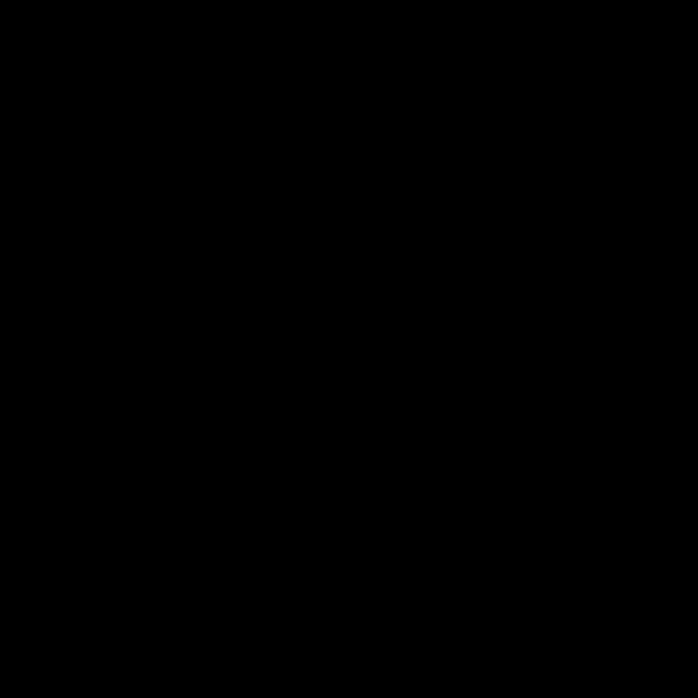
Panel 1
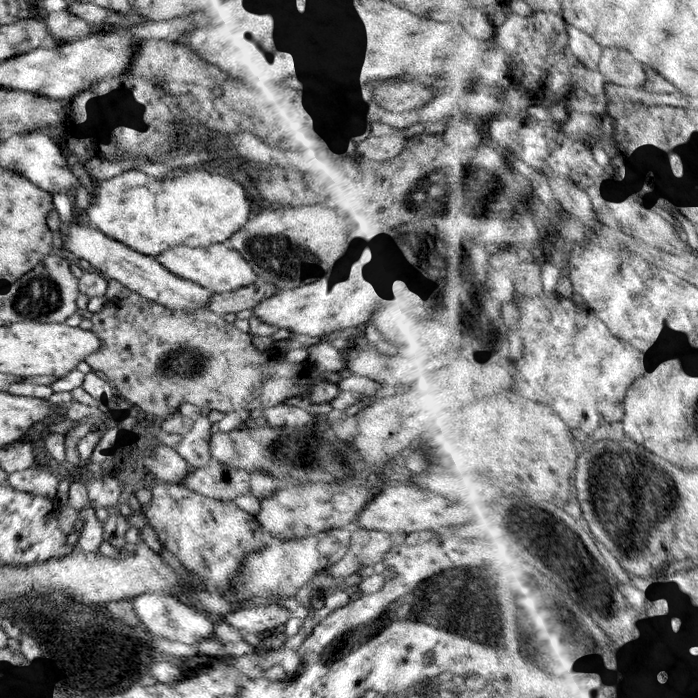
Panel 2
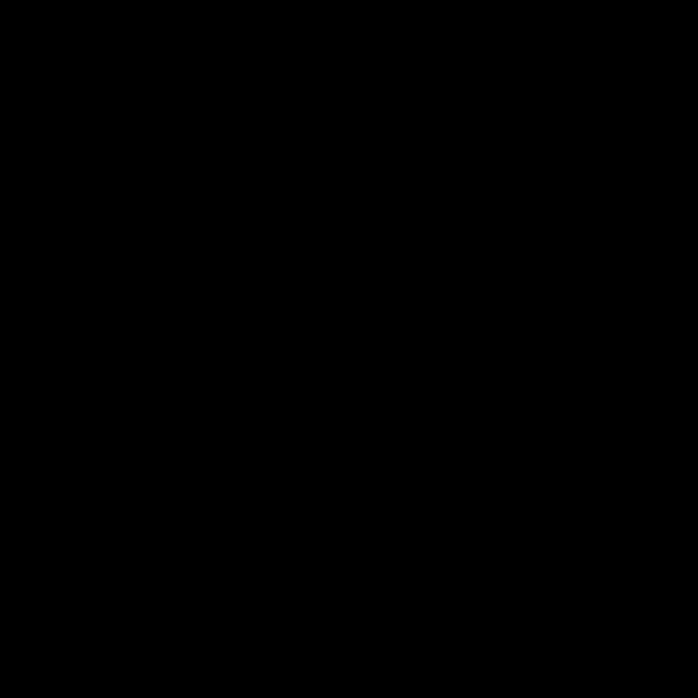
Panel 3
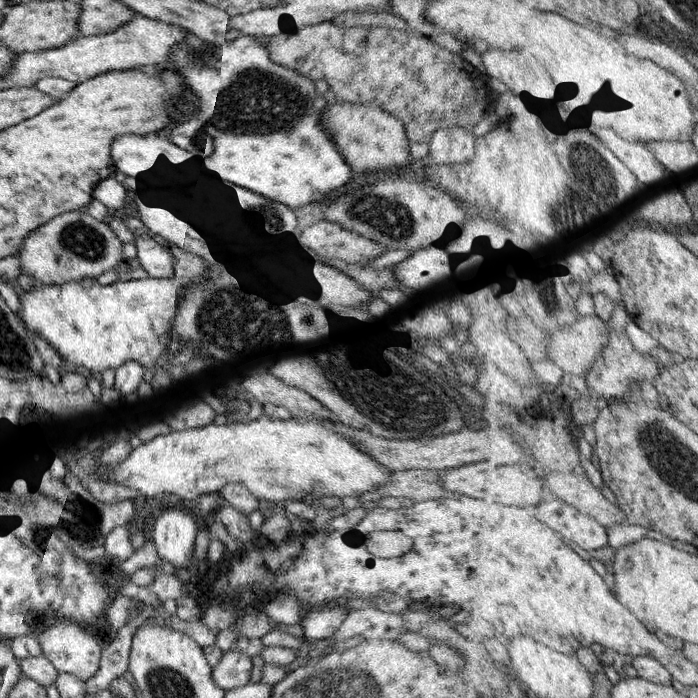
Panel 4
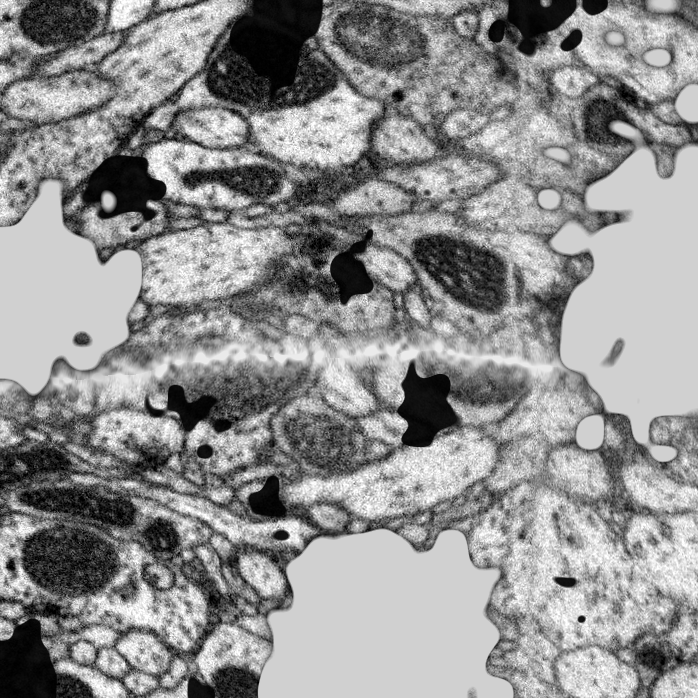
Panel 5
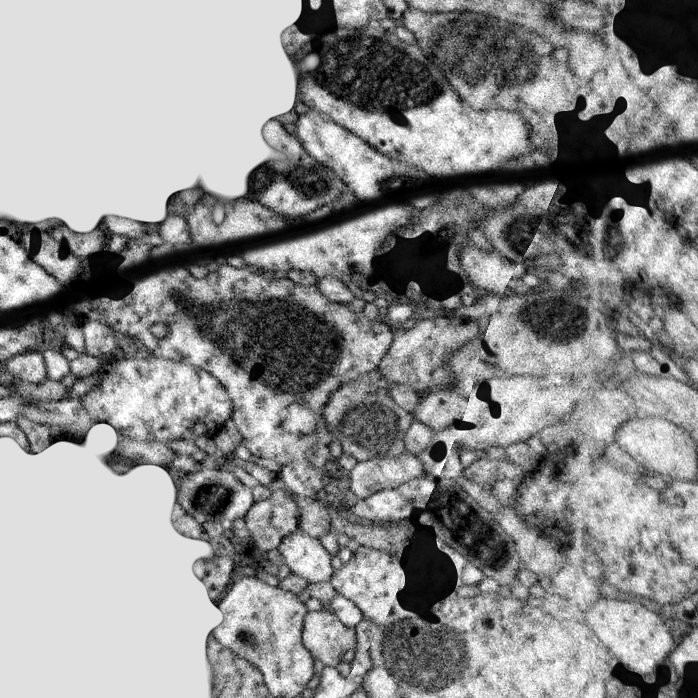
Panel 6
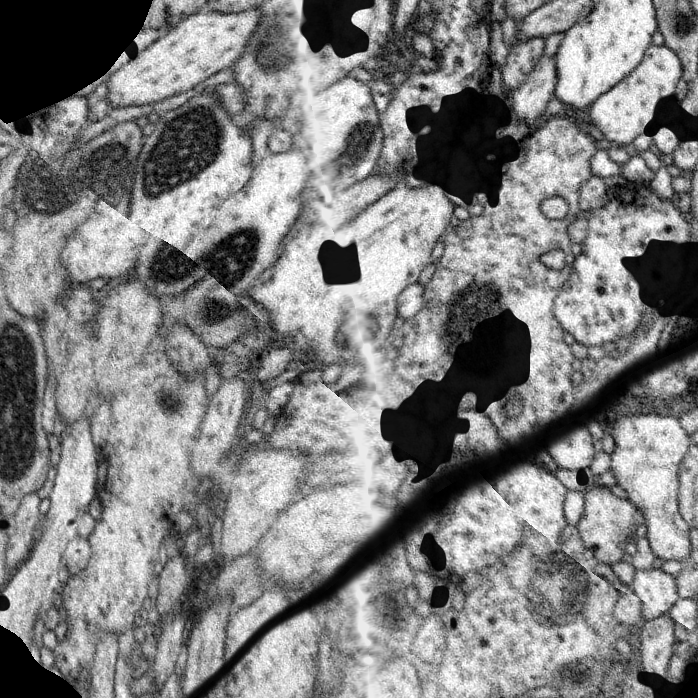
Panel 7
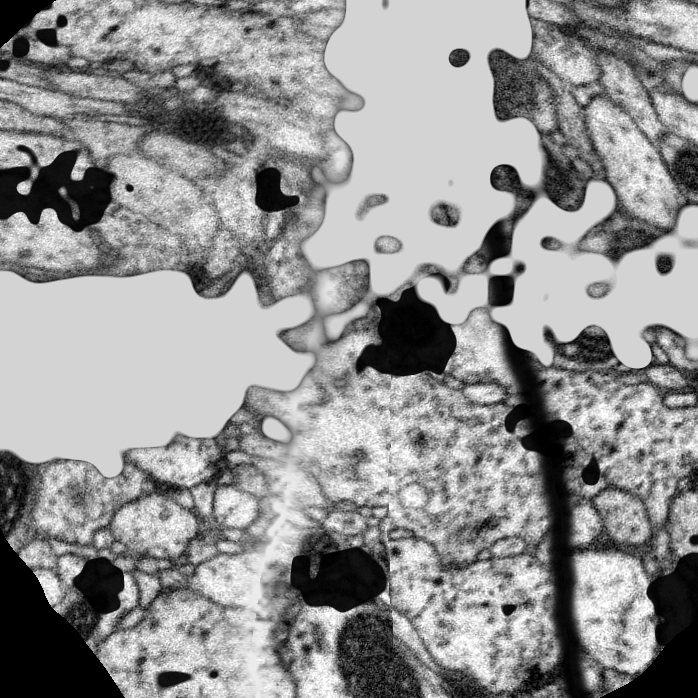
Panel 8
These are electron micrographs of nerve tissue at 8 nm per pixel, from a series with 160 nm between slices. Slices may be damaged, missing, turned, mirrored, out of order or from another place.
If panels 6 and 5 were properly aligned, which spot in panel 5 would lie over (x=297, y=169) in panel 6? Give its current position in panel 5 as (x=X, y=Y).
(x=221, y=168)

